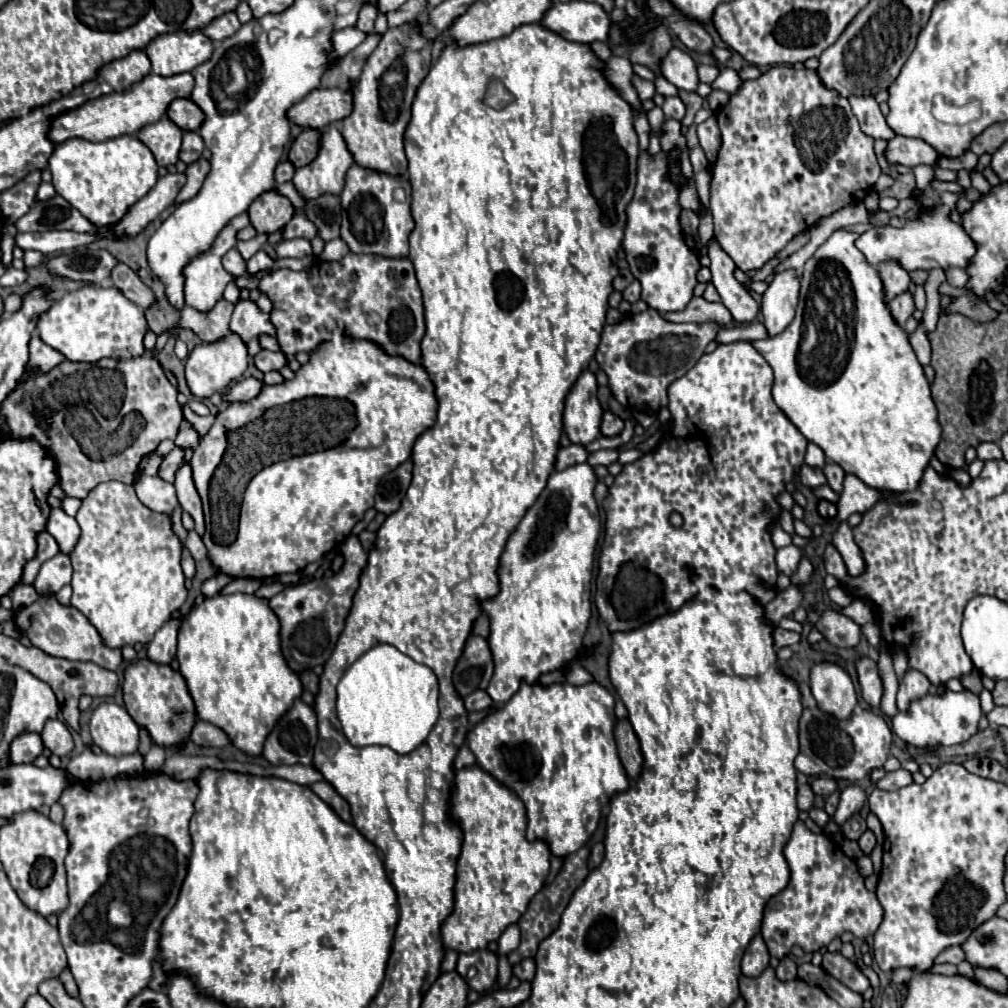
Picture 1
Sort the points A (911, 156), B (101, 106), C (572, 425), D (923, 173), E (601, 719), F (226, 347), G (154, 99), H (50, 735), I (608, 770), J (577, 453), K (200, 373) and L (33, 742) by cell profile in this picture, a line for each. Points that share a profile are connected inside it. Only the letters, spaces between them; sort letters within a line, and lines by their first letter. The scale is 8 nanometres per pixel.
A
B G
C
D
E I
F K
H
J
L

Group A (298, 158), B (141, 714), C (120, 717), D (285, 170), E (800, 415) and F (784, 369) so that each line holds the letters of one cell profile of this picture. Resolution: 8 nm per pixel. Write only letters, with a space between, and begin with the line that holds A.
A
B
C
D
E F

